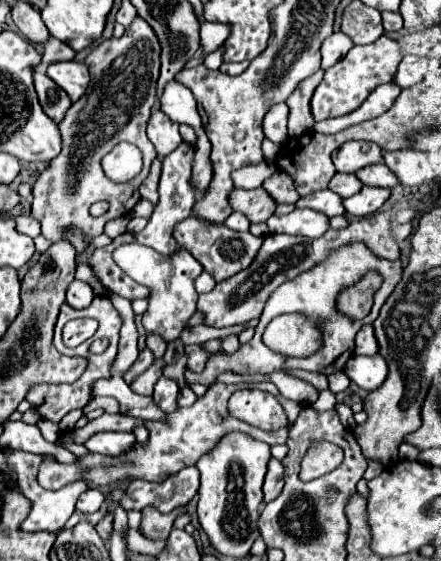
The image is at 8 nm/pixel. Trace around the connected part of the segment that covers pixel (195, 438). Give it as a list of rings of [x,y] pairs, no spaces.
[[[264,380],[264,382],[258,382],[258,384],[212,384],[204,396],[200,396],[192,406],[186,406],[186,408],[178,408],[176,412],[170,412],[166,414],[166,420],[164,422],[158,422],[158,420],[148,420],[144,422],[144,426],[148,428],[150,436],[148,436],[148,442],[146,444],[134,444],[130,450],[122,452],[120,456],[104,456],[104,454],[98,454],[98,452],[88,452],[86,456],[80,456],[74,464],[62,464],[58,462],[54,456],[46,456],[40,464],[40,470],[38,470],[38,484],[46,490],[58,490],[70,482],[76,482],[76,480],[86,480],[86,482],[92,482],[96,486],[110,486],[110,484],[116,484],[116,482],[122,482],[122,480],[148,480],[148,482],[162,482],[166,480],[168,476],[176,474],[178,470],[186,468],[186,466],[194,466],[198,462],[200,456],[204,456],[206,452],[210,452],[222,436],[226,436],[228,432],[244,432],[260,442],[266,442],[270,446],[274,444],[286,444],[286,438],[288,438],[288,428],[280,428],[280,430],[274,430],[274,432],[264,432],[264,430],[258,430],[254,426],[248,426],[236,418],[232,418],[226,410],[226,402],[228,398],[232,396],[232,392],[240,390],[240,388],[258,388],[258,390],[264,390],[264,392],[270,392],[278,398],[278,402],[284,406],[284,412],[288,416],[288,424],[294,424],[298,412],[302,410],[302,406],[298,402],[292,402],[288,398],[284,398],[278,388],[270,382],[270,380]]]

